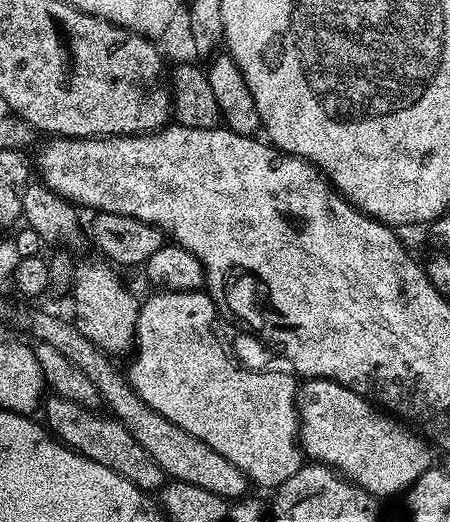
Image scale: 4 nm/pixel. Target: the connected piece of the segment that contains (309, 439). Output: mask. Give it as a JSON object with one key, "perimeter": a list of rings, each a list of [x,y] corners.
{"perimeter":[[[309,379],[297,387],[299,408],[299,442],[308,460],[333,467],[345,479],[357,484],[371,495],[386,497],[406,492],[432,466],[432,448],[410,426],[384,413],[369,399],[362,399],[353,389],[332,379]]]}

